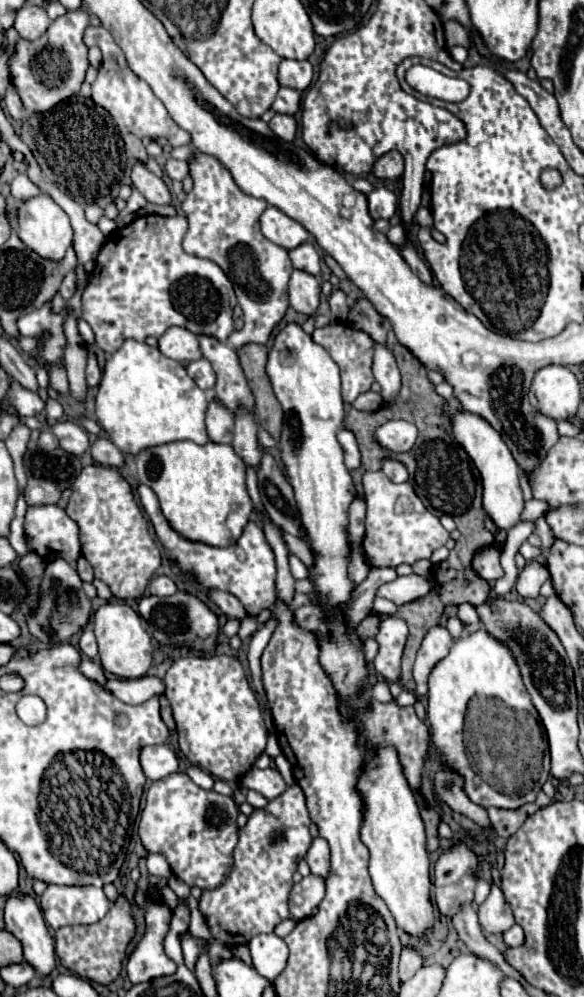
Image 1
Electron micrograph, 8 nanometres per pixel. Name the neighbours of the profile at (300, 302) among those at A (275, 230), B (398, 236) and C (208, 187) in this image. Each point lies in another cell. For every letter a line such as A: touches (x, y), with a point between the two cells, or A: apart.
A: apart
B: apart
C: touches (287, 287)

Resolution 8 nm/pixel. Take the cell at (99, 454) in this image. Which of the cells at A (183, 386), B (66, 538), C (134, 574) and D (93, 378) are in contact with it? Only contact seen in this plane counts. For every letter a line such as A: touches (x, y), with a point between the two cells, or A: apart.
A: touches (113, 443)
B: apart
C: touches (104, 465)
D: apart

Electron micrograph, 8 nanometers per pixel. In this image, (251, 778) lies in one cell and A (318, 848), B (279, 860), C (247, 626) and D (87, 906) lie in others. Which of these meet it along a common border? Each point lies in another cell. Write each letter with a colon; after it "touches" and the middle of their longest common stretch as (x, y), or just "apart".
A: apart
B: touches (279, 795)
C: apart
D: apart

